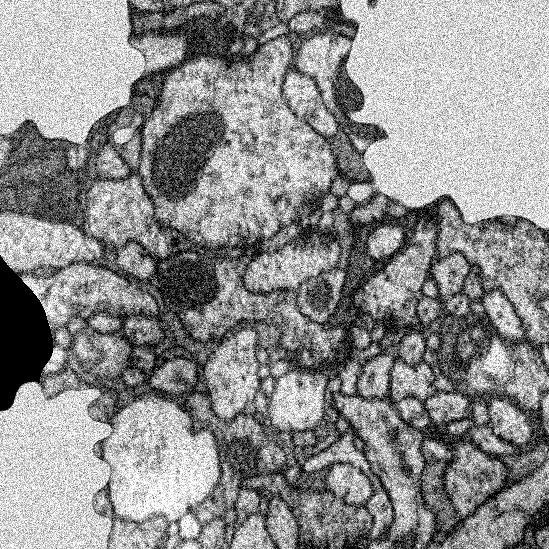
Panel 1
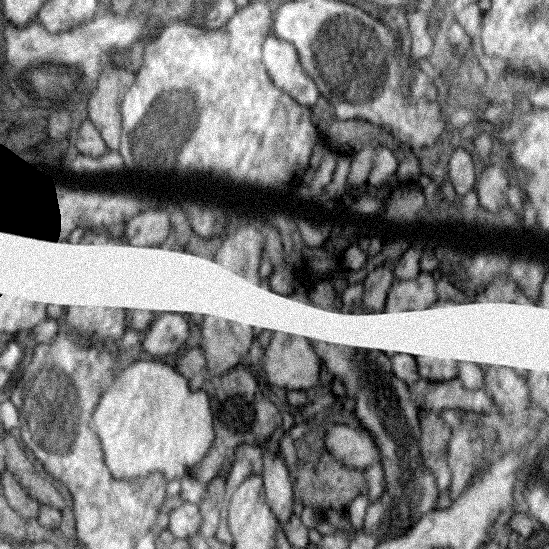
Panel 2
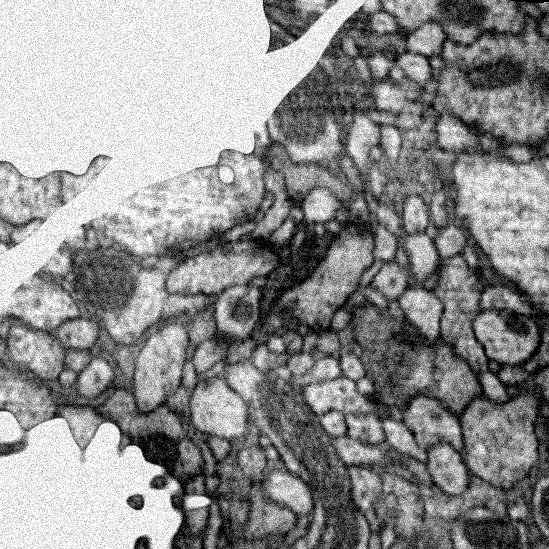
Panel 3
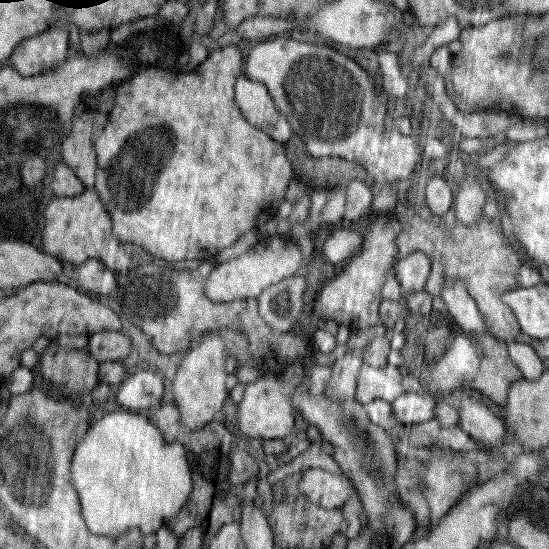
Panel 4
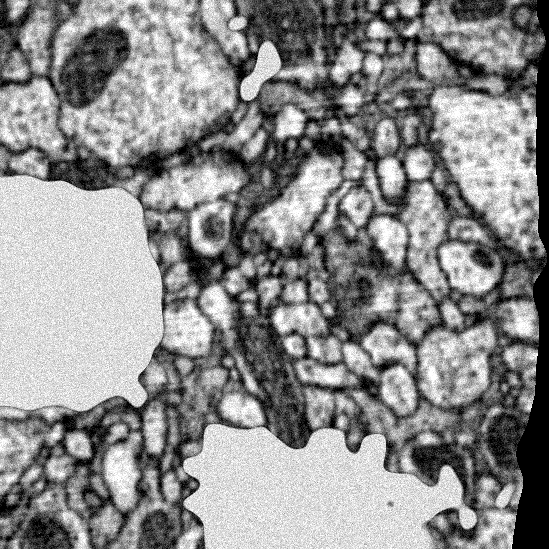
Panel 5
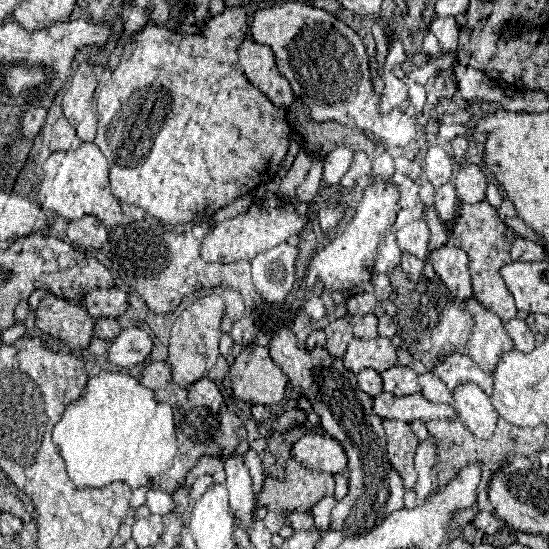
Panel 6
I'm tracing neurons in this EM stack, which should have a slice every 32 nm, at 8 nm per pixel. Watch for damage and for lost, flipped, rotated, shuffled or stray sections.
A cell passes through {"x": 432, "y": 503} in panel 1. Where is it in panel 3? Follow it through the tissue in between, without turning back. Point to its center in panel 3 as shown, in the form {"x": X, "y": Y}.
{"x": 365, "y": 485}

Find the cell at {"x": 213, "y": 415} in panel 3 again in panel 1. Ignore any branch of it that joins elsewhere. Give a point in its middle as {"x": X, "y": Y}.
{"x": 298, "y": 404}

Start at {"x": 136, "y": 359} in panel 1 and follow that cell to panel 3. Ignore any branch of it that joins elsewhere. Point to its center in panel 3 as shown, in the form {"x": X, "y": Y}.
{"x": 78, "y": 360}

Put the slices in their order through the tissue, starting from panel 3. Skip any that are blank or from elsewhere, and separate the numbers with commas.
3, 5, 6, 2, 4, 1

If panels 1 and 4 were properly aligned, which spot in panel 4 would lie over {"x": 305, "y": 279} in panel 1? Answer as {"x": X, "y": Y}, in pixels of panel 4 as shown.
{"x": 267, "y": 287}

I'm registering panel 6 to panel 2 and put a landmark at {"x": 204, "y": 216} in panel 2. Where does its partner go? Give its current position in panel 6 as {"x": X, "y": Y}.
{"x": 160, "y": 298}

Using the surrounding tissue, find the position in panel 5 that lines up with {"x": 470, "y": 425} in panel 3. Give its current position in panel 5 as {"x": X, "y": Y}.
{"x": 426, "y": 351}

